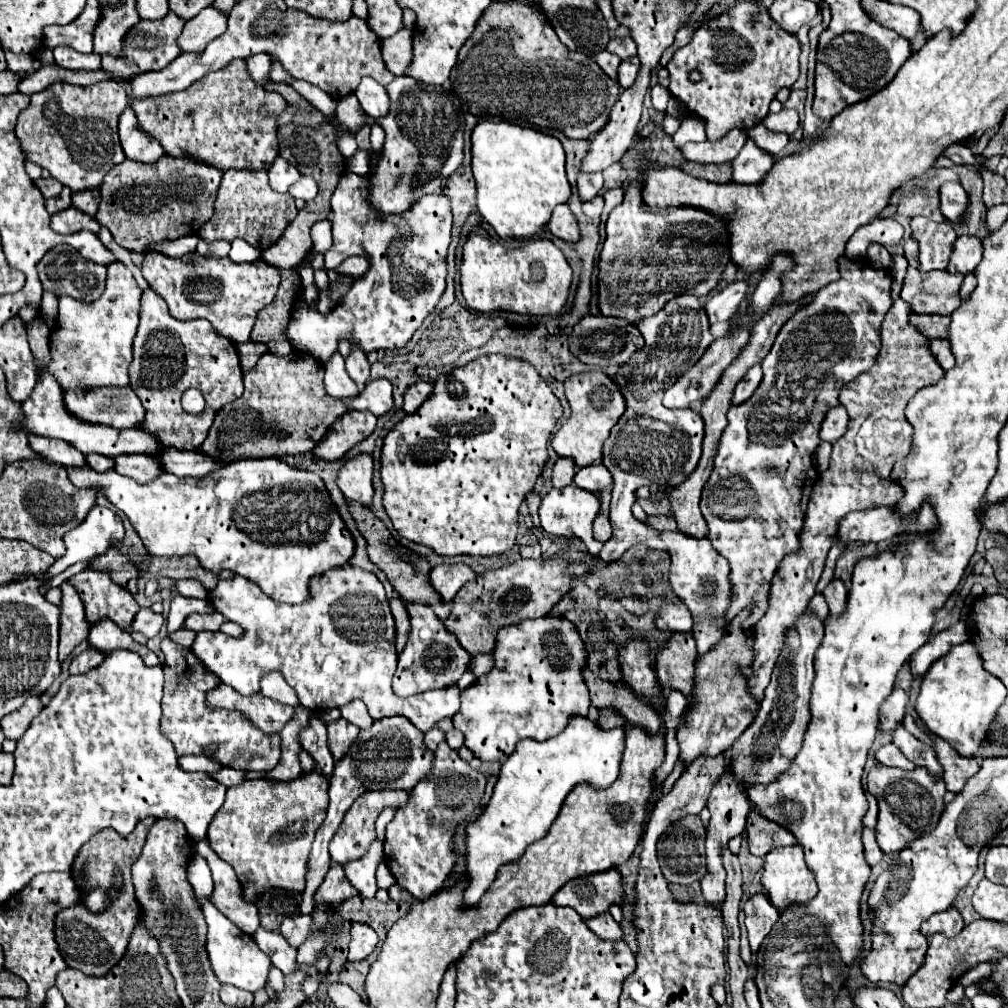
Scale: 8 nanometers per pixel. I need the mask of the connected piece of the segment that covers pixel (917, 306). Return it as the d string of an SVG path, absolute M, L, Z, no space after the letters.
M908 239L904 243L904 247L910 247L906 251L910 265L908 265L908 273L904 277L900 297L910 305L910 311L918 313L918 315L954 313L954 309L958 309L958 305L962 303L958 289L960 289L964 277L958 273L948 273L948 271L920 273L916 269L916 255L918 255L916 241Z

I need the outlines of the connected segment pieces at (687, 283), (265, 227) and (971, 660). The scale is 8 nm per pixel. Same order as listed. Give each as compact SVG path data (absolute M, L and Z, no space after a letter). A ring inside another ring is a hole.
M636 179L630 181L622 205L610 213L606 223L606 241L598 261L600 313L626 319L630 325L656 315L676 295L708 295L720 281L726 259L730 259L728 231L720 217L694 207L654 211L642 203L640 191L642 183ZM658 269L662 271L664 285L658 283ZM660 287L666 291L658 293Z
M230 169L222 177L218 197L214 201L214 215L198 231L198 237L206 243L244 239L246 243L264 251L280 239L288 223L296 217L296 213L298 209L294 205L294 197L290 197L290 193L276 193L274 189L270 189L266 171Z
M964 643L952 647L926 671L916 699L916 713L930 733L948 741L962 757L972 757L978 745L986 741L986 731L1004 699L1006 687L1002 681L986 673L978 649Z

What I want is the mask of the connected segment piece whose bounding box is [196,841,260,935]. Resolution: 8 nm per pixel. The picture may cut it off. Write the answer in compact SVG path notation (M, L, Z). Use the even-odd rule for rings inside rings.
M198 841L196 845L198 855L206 859L212 879L214 879L214 891L210 895L210 901L216 905L220 913L224 913L238 929L252 935L254 929L258 929L258 909L256 905L250 905L242 899L242 889L238 889L238 879L234 869L216 857L216 853L210 849L208 841Z

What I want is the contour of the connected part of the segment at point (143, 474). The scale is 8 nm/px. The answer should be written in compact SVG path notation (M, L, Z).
M122 455L114 459L114 469L126 477L132 477L138 483L146 483L152 477L156 479L162 471L158 461L154 457L146 455Z

